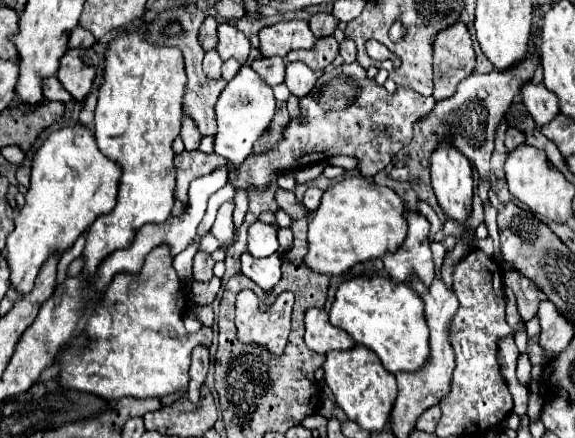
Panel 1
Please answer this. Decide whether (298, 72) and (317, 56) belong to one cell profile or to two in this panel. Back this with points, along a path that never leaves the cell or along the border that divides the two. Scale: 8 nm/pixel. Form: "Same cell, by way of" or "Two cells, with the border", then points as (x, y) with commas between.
Two cells, with the border (287, 62), (301, 61), (302, 63), (306, 63), (306, 65), (310, 67), (310, 69), (313, 69), (315, 72), (319, 74)

